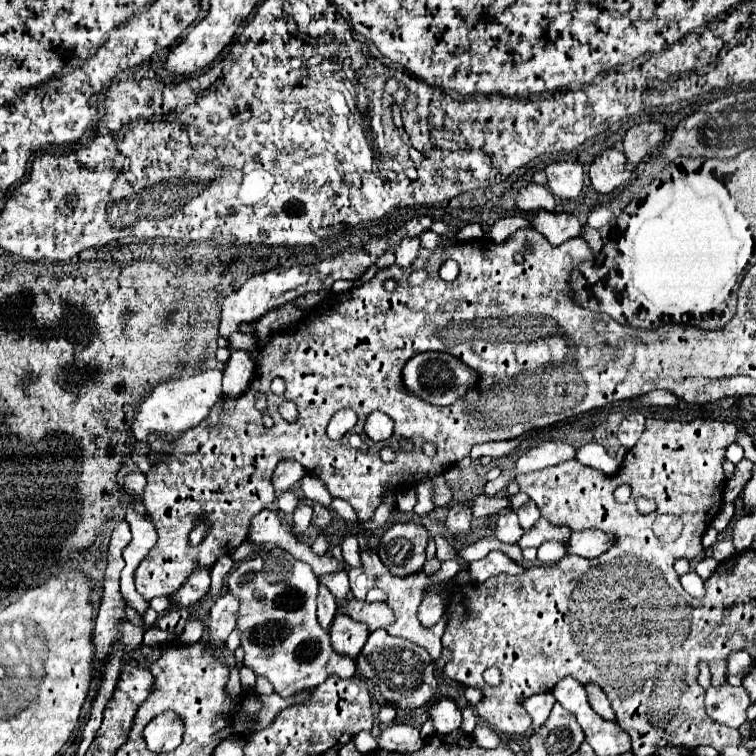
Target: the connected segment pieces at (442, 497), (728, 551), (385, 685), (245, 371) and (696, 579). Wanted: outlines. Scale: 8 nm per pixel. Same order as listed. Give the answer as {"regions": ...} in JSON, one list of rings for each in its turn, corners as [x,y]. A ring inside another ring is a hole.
{"regions":[[[[438,476],[438,478],[434,478],[432,482],[434,482],[434,488],[436,488],[434,504],[436,504],[436,506],[446,506],[446,504],[450,502],[450,496],[452,496],[448,482],[444,480],[444,476]]],[[[730,540],[717,541],[712,548],[712,556],[719,563],[727,560],[736,553],[736,549]]],[[[376,630],[368,636],[362,652],[356,658],[356,668],[364,680],[374,682],[388,704],[398,710],[416,710],[428,706],[434,696],[438,682],[434,678],[434,660],[430,654],[406,638],[390,636],[386,630]]],[[[232,350],[223,371],[222,391],[227,397],[240,396],[250,385],[255,364],[246,352]]],[[[688,572],[688,574],[680,576],[680,582],[682,582],[684,590],[686,590],[690,596],[696,596],[696,598],[704,596],[704,582],[702,582],[702,578],[700,578],[696,572]]]]}

